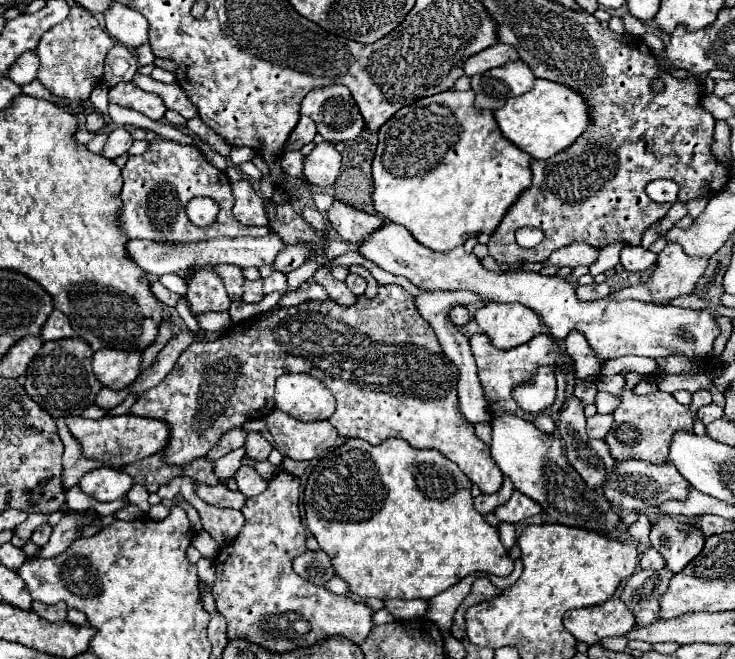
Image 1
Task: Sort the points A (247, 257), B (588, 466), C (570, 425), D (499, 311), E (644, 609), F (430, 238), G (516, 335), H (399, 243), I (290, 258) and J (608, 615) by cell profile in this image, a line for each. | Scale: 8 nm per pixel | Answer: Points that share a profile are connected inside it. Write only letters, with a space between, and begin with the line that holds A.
A
B C
D G
E
F
H
I
J

